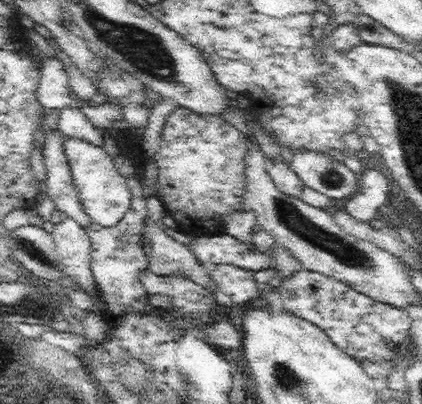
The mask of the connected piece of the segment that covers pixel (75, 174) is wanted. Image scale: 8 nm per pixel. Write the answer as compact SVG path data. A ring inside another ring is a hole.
M63 136L61 145L86 214L104 228L116 226L130 210L132 197L127 178L120 174L115 159L101 146L77 136Z

